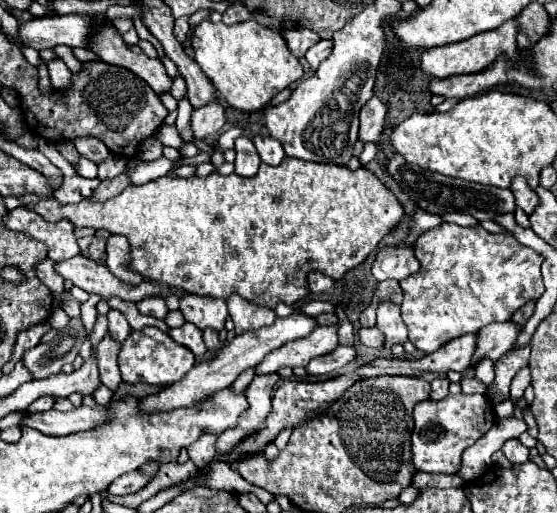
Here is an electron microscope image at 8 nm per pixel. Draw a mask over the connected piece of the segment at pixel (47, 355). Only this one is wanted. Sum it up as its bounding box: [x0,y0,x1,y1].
[23,319,87,379]

